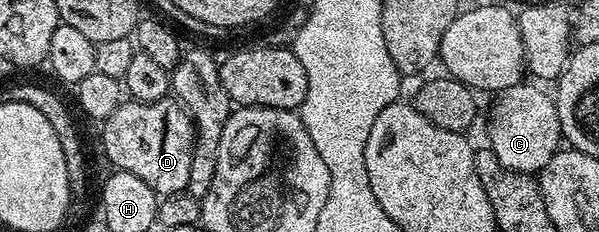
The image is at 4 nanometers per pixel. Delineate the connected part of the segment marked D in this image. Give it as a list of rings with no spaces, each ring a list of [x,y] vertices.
[[[171,96],[154,103],[125,100],[103,122],[102,153],[119,172],[138,175],[158,195],[183,194],[190,179],[192,154],[198,145],[196,126],[188,110]]]

